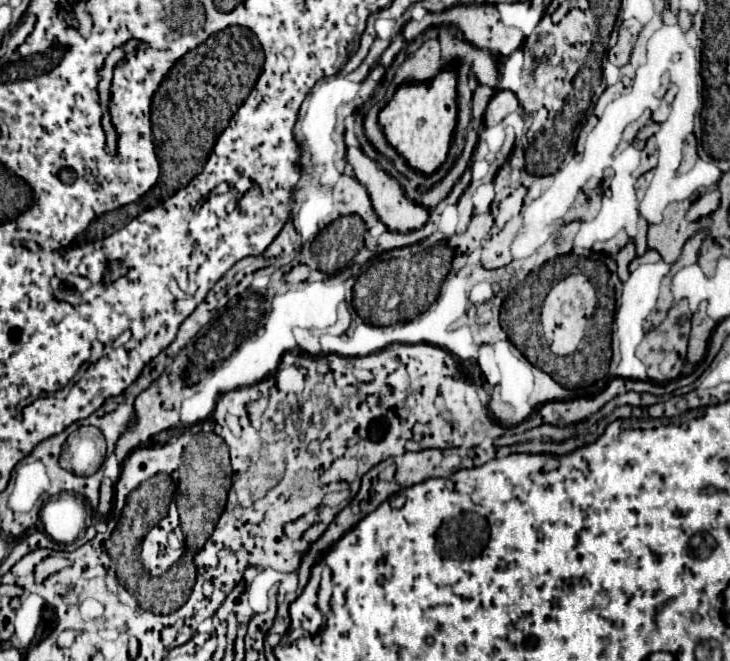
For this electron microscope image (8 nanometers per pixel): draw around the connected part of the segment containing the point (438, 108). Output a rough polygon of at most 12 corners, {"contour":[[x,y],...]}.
{"contour":[[456,64],[402,84],[382,108],[386,140],[432,174],[458,114]]}

